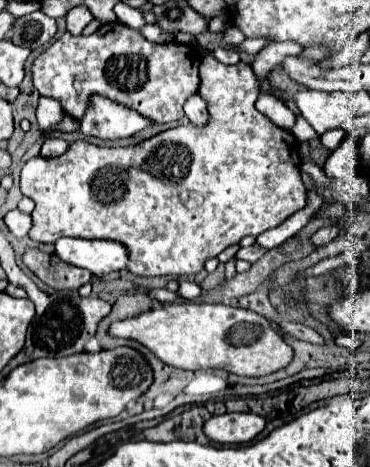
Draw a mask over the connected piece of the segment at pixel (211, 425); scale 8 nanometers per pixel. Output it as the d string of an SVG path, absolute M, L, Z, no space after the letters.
M223 413L203 425L203 433L217 443L245 443L255 439L265 427L265 419L253 413Z

